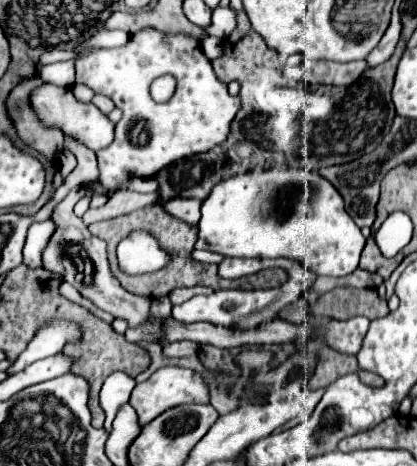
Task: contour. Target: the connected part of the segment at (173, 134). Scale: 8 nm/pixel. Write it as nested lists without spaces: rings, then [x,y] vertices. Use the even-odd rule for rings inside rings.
[[[151,26],[141,28],[133,32],[127,44],[121,48],[93,50],[87,56],[79,56],[75,60],[75,72],[77,72],[77,78],[75,78],[77,84],[81,82],[89,86],[91,90],[95,90],[95,94],[103,94],[111,98],[115,102],[115,108],[123,112],[121,120],[115,124],[113,142],[107,148],[95,152],[99,162],[99,180],[107,188],[115,188],[123,184],[129,176],[151,178],[157,170],[165,168],[167,164],[175,160],[211,150],[213,146],[221,144],[229,134],[229,124],[233,120],[233,114],[237,114],[241,106],[239,98],[229,96],[227,86],[219,82],[219,78],[215,78],[211,62],[205,58],[199,40],[181,32],[161,32]],[[163,74],[175,76],[177,88],[175,88],[175,94],[165,104],[157,104],[149,94],[149,86],[155,78]]]

